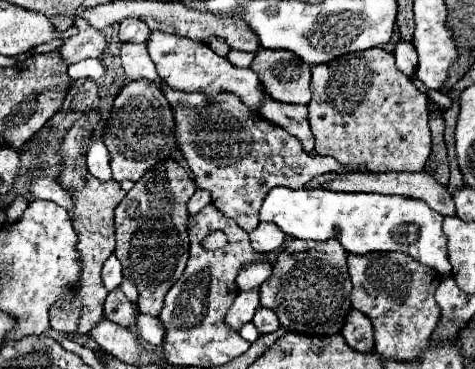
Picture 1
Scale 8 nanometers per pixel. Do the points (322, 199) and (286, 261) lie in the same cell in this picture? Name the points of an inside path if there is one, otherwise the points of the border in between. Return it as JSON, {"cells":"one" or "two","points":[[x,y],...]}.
{"cells":"two","points":[[294,238],[310,240],[311,242],[327,242],[330,239],[335,239],[341,243],[343,250],[346,250],[348,254]]}

